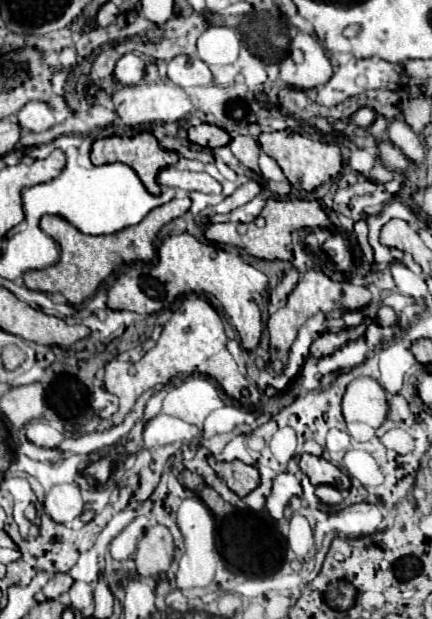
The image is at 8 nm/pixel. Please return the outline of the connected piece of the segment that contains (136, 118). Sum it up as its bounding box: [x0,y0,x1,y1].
[112,81,194,125]

